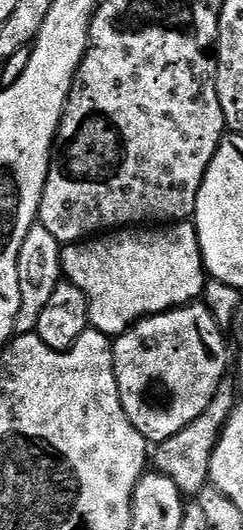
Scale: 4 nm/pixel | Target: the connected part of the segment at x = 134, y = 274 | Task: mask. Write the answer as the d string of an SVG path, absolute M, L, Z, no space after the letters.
M190 222L114 230L65 245L62 274L86 296L90 324L97 332L111 338L121 336L145 317L197 301L208 283L198 245L198 231Z

